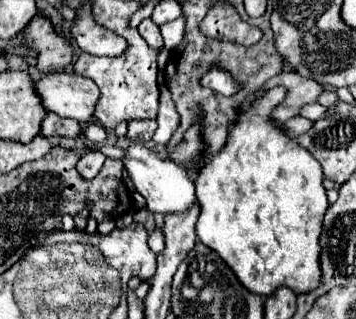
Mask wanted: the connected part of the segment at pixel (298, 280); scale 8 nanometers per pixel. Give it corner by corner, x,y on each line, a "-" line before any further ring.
277,86
269,90
261,102
251,102
249,110
239,114
239,122
233,126
225,148
209,160
195,180
197,200
201,204
201,216
197,222
199,240
223,258
251,294
261,298
275,294
281,286
291,288
295,294
311,292
321,286
319,236
329,202
323,188
321,164
269,118
271,110
281,104
285,96
287,90

